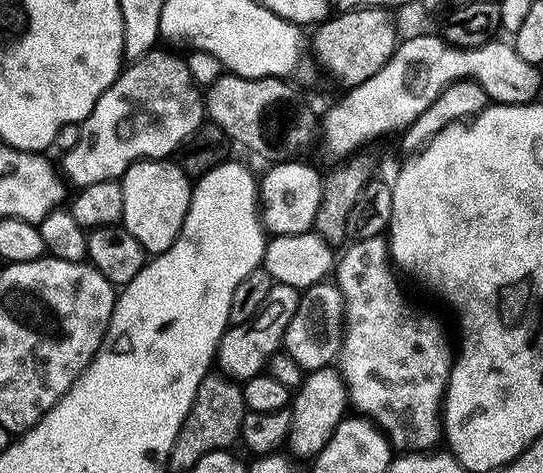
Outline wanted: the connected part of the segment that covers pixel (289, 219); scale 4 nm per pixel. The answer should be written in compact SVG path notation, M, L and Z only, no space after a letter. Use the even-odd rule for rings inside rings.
M278 162L274 169L260 180L260 215L263 225L271 237L303 236L306 232L314 232L316 214L320 214L320 202L324 198L323 173L317 172L306 162Z

